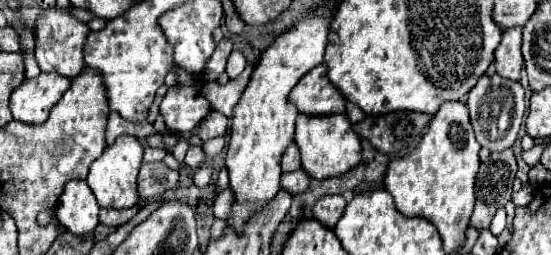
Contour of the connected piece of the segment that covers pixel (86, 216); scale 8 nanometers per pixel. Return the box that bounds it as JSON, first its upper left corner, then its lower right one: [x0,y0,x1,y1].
[55,180,99,236]

